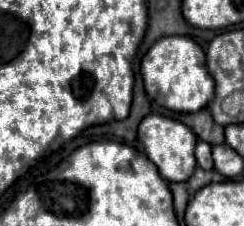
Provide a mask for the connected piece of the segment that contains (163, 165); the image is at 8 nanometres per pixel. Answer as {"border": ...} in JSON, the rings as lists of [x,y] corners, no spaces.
{"border":[[[151,113],[139,123],[139,141],[145,147],[145,153],[149,161],[153,161],[165,181],[187,181],[193,175],[193,169],[197,167],[195,161],[195,145],[197,135],[181,121]]]}

